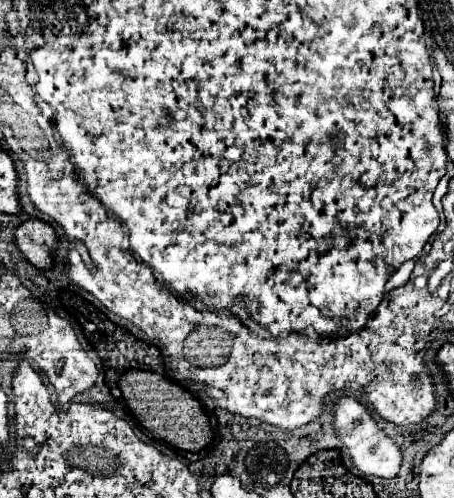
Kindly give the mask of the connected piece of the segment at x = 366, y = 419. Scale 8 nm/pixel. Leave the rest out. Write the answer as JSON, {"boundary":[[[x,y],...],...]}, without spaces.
{"boundary":[[[340,397],[336,405],[336,419],[334,419],[334,429],[344,443],[344,447],[350,451],[354,465],[364,473],[364,475],[376,475],[384,479],[392,479],[398,475],[400,465],[402,465],[402,449],[398,443],[394,443],[374,421],[374,417],[368,413],[368,409],[352,399],[352,397]]]}

